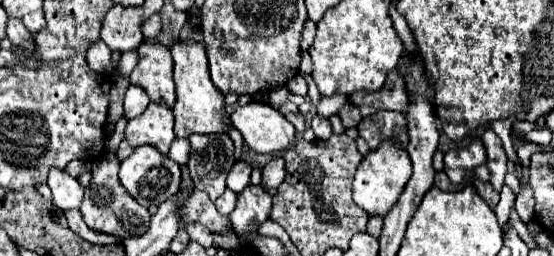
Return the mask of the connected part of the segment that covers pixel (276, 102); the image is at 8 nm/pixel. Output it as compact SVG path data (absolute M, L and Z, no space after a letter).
M285 85L269 93L269 103L271 103L275 109L279 109L287 99L289 99L289 89L287 89Z

